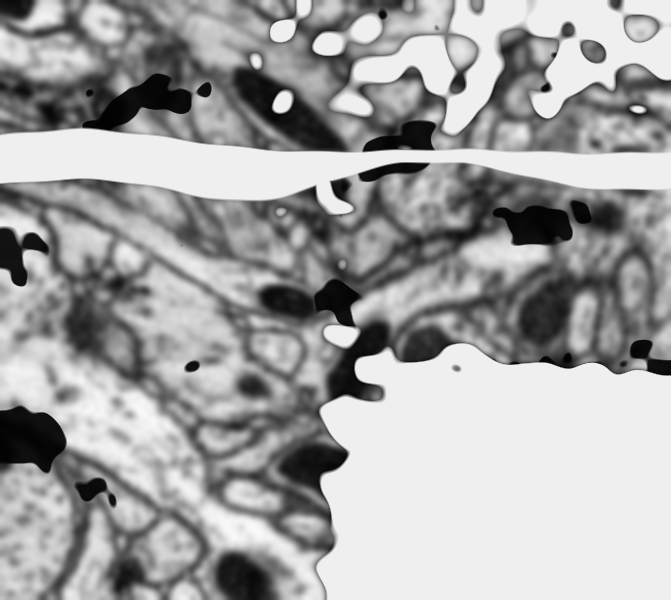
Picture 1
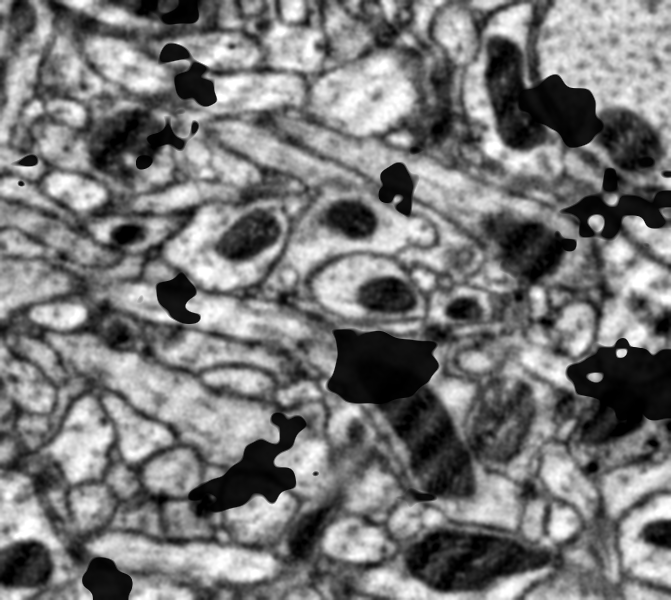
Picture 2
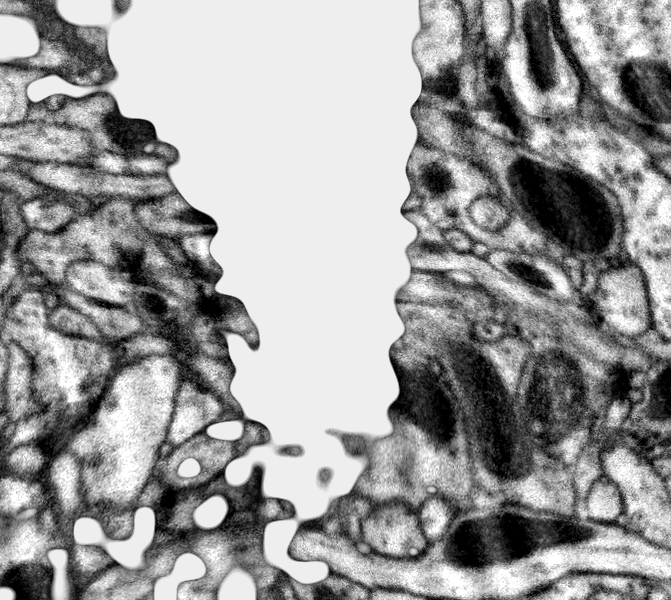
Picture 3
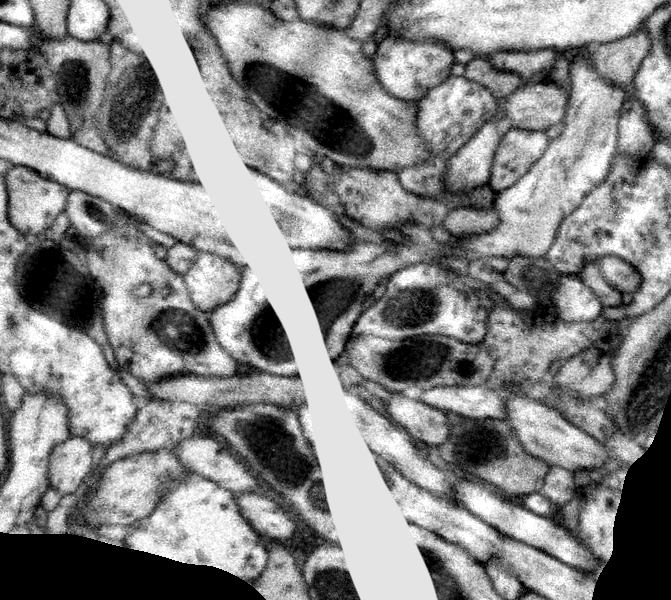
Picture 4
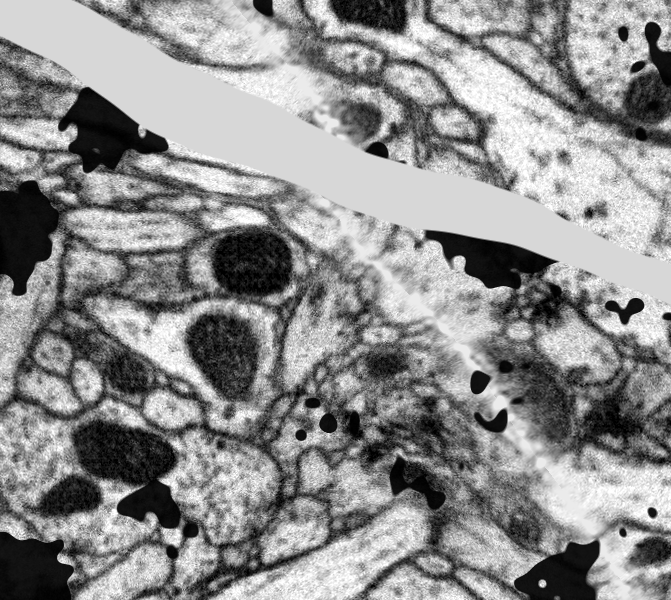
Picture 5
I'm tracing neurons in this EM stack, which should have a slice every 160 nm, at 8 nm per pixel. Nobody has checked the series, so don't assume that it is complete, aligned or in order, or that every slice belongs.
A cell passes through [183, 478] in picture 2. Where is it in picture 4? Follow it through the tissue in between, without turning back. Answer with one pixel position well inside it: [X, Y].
[541, 105]

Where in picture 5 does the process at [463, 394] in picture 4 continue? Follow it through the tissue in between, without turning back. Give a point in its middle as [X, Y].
[235, 215]

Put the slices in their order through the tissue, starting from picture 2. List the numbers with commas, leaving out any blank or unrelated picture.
2, 3, 4, 1, 5

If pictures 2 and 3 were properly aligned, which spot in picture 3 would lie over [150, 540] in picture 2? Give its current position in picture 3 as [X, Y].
[185, 531]

